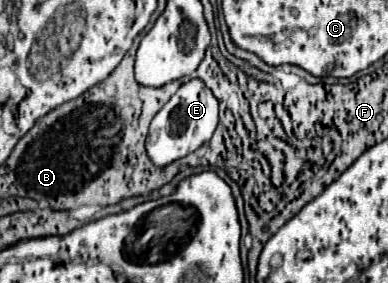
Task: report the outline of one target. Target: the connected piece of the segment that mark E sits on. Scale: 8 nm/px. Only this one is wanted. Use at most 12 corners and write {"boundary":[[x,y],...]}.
{"boundary":[[185,78],[155,114],[147,154],[163,168],[205,144],[219,100]]}

